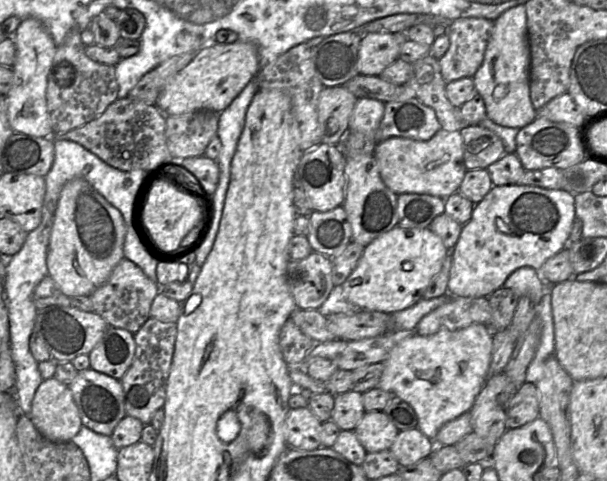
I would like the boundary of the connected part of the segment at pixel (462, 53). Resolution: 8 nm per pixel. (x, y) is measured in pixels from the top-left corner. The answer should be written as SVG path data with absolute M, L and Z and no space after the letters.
M459 18L450 21L449 48L438 59L446 83L464 77L473 78L481 66L493 21L484 18Z

